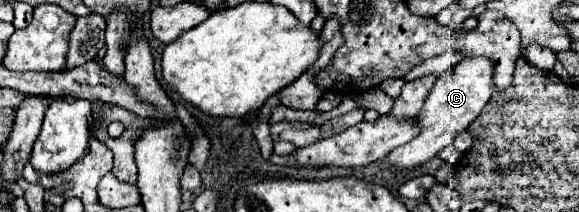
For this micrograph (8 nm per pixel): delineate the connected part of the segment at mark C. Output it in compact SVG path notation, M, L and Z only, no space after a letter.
M465 57L457 65L453 65L449 71L439 75L421 113L417 115L421 133L407 145L401 145L395 151L391 151L387 155L387 161L393 167L413 169L429 161L431 157L435 157L447 145L451 145L455 135L467 129L477 119L481 109L489 103L493 95L493 69L495 65L487 57Z

